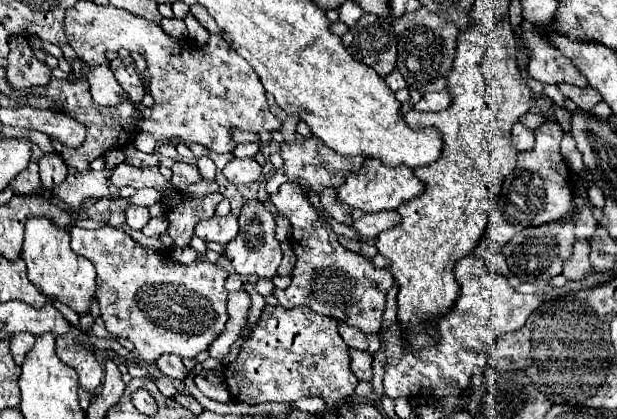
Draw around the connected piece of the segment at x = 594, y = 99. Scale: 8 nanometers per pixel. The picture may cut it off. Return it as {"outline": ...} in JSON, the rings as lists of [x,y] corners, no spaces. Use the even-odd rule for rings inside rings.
{"outline":[[[561,83],[559,85],[561,93],[569,99],[573,99],[573,103],[583,109],[583,111],[591,111],[599,101],[599,91],[595,91],[593,87],[587,87],[587,89],[579,89],[579,87],[573,87],[573,85],[567,85],[567,83]]]}

